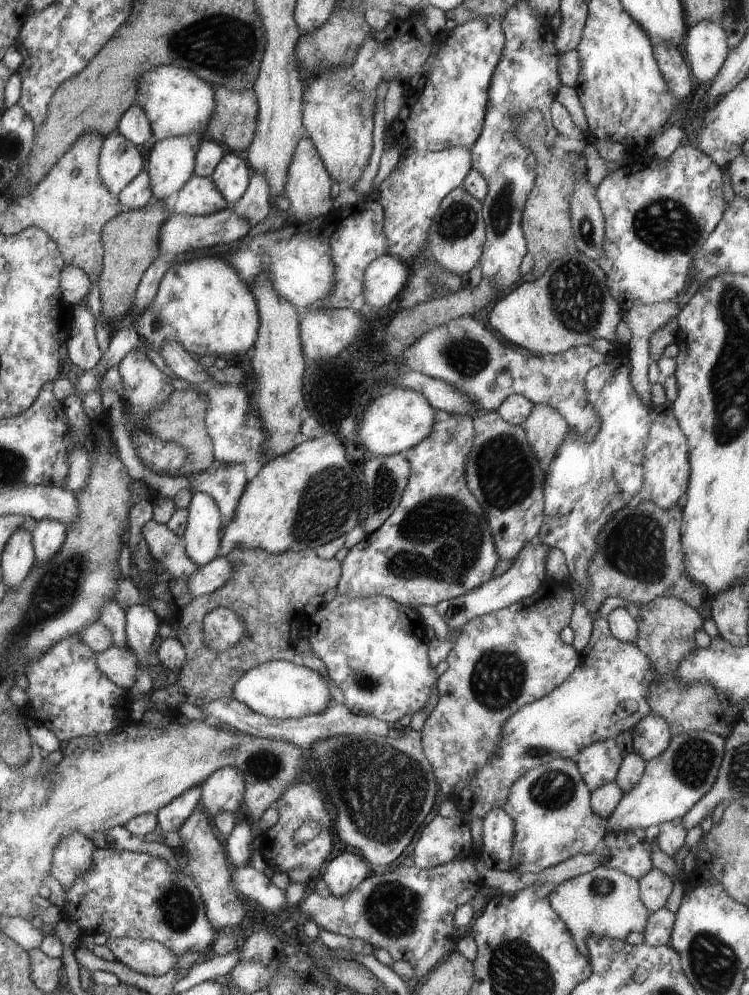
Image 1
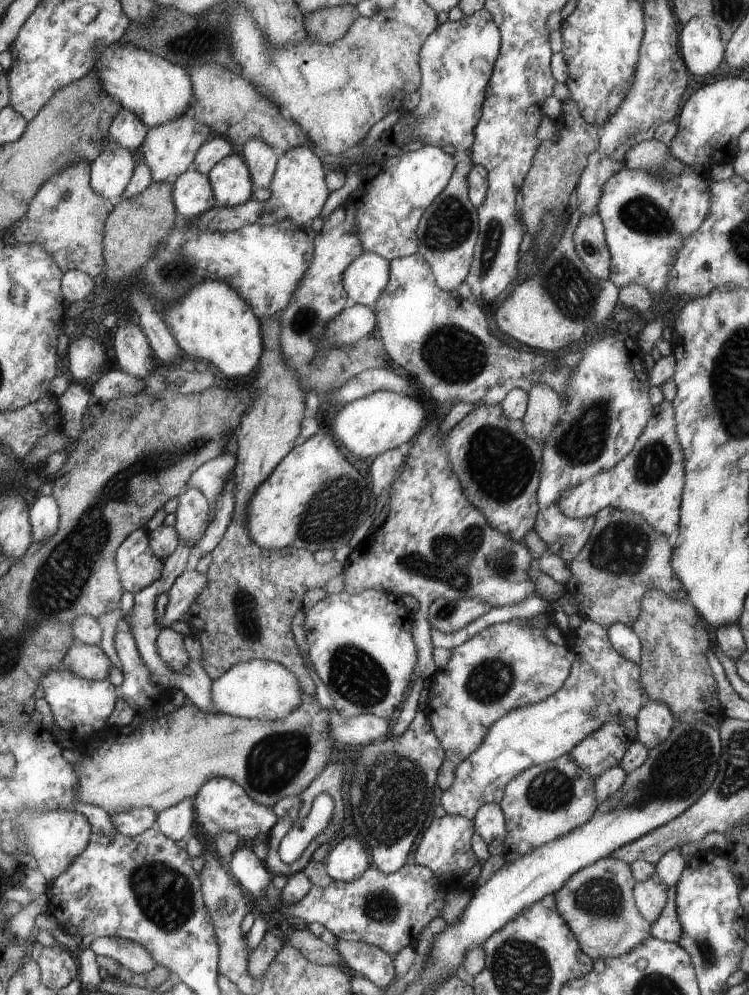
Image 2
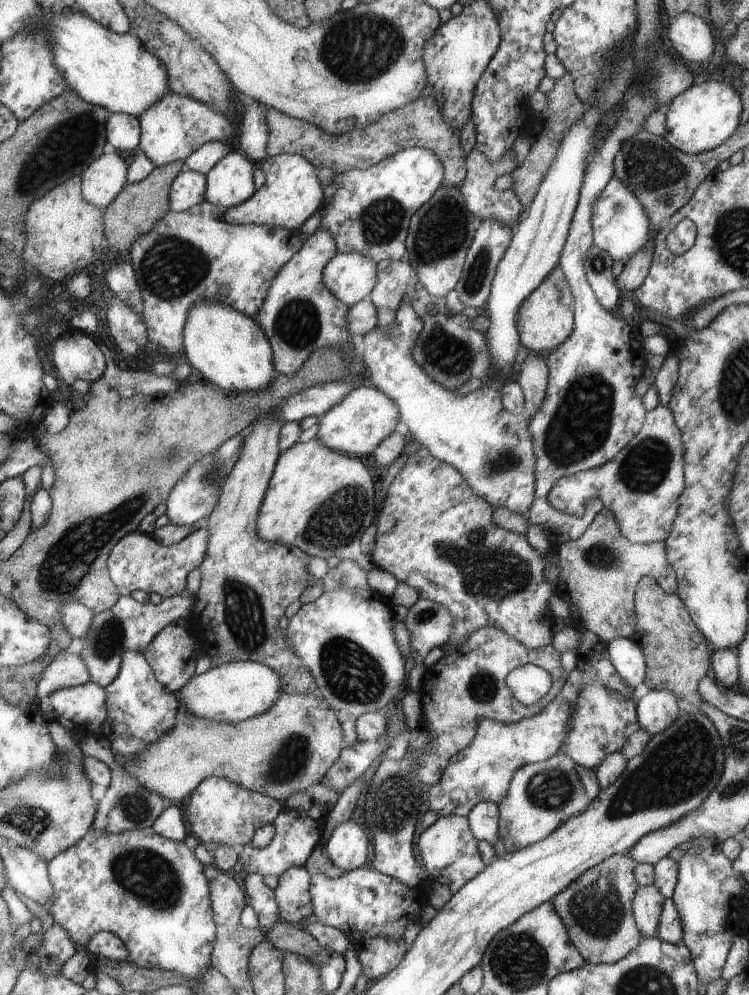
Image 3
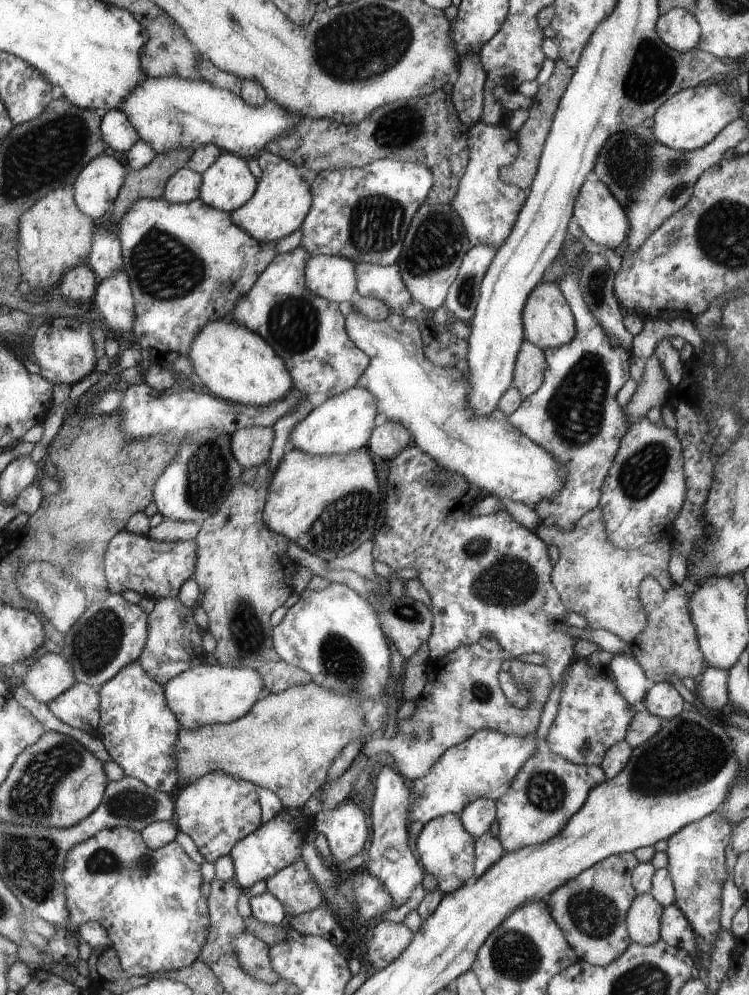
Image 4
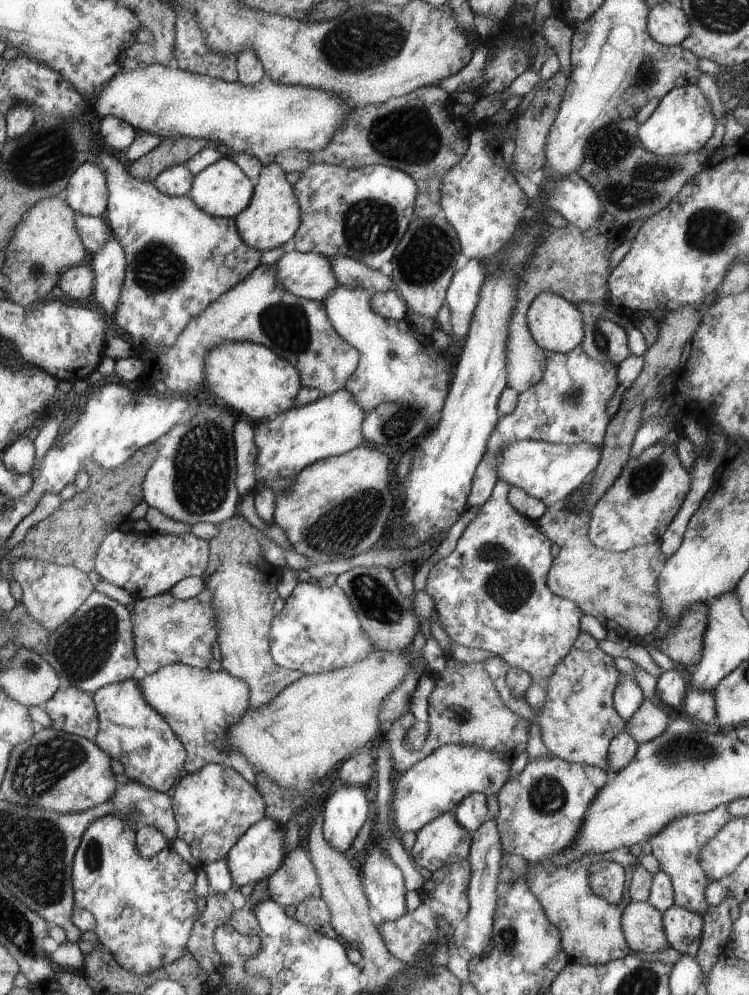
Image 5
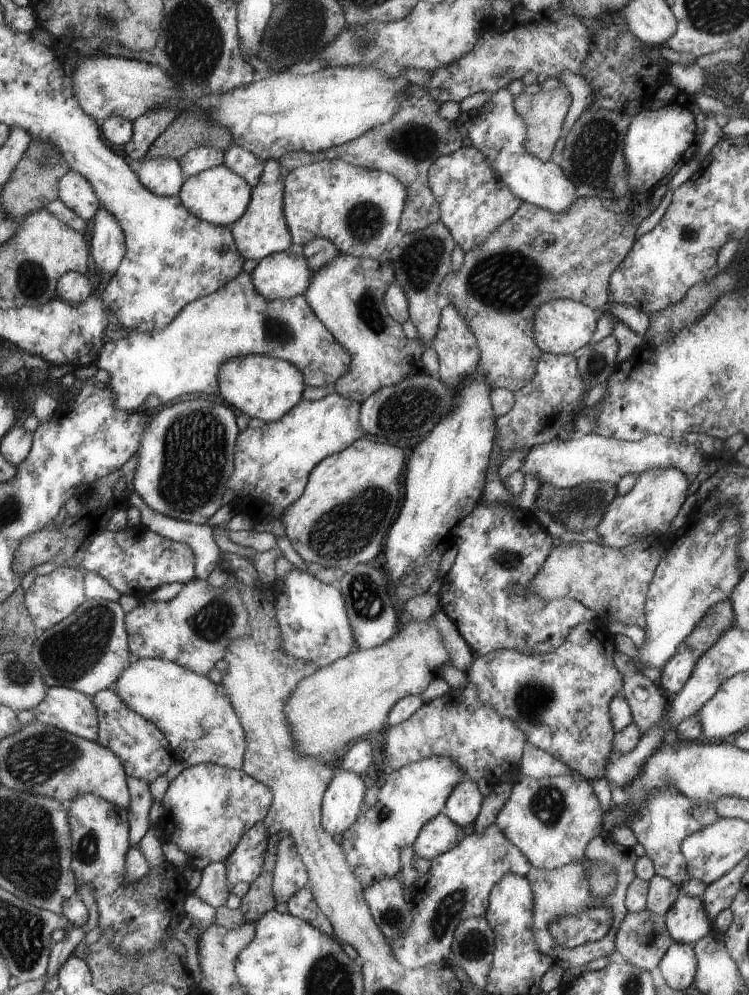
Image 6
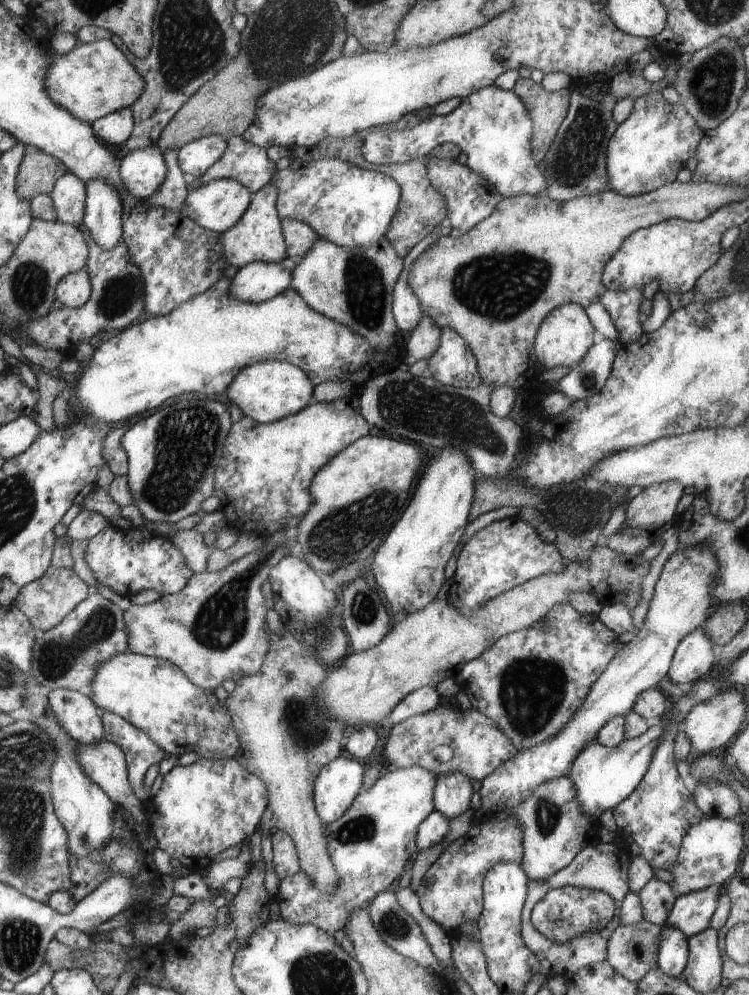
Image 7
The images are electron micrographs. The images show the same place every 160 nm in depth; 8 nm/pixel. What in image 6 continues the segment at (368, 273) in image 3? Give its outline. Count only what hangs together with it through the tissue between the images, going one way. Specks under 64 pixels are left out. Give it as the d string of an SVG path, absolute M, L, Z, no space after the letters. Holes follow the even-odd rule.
M288 248L259 261L251 273L258 292L267 299L294 298L309 290L314 270L300 250Z

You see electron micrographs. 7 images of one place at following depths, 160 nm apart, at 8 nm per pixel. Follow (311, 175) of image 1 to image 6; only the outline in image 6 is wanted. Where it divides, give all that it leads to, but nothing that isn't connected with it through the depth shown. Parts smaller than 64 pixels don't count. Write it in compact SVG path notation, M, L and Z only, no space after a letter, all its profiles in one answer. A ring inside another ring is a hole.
M266 161L258 184L252 187L249 208L230 226L236 245L246 259L260 260L292 248L292 232L289 230L285 210L282 210L282 194L285 194L285 190L282 190L280 163Z

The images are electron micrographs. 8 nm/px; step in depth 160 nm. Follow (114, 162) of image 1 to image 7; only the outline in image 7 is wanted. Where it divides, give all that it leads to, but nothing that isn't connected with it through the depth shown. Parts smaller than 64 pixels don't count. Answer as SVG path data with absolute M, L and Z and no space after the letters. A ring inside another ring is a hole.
M70 172L57 181L49 193L61 223L78 225L84 221L88 190L86 183Z

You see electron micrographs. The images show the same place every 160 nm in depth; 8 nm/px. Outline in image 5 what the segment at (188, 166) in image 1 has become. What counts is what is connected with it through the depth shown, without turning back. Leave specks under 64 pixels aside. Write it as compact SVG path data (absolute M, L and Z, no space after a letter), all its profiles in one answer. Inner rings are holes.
M153 64L134 71L126 71L124 68L120 70L105 86L105 90L94 99L92 110L96 118L115 116L124 119L138 131L146 131L161 139L178 137L204 139L226 154L256 155L265 167L274 161L274 157L282 151L323 149L333 140L333 136L337 133L337 128L341 126L348 110L352 112L354 109L343 99L337 95L331 95L327 91L278 84L268 75L265 75L265 78L256 84L243 85L238 81L229 83L222 79L183 71L174 65L165 67Z

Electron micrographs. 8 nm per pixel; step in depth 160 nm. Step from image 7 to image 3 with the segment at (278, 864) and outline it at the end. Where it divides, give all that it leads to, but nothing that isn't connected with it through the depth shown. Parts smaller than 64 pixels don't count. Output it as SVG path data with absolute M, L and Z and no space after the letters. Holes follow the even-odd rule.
M292 867L286 870L279 877L278 886L275 894L278 906L280 907L280 918L283 921L299 924L303 918L312 917L313 895L312 895L312 876L306 871L305 867Z

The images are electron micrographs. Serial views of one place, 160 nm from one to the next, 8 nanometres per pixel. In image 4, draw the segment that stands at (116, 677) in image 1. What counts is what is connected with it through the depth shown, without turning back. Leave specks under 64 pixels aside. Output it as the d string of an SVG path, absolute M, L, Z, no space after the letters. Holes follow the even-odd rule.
M44 653L30 661L29 670L22 682L22 686L37 701L47 703L72 688L77 683L77 677L62 653Z

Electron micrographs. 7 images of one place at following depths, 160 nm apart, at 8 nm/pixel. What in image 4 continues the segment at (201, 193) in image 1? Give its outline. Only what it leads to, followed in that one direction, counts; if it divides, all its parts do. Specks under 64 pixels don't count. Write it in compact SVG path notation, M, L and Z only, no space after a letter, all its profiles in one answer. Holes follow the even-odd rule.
M182 167L176 174L169 178L162 193L169 203L187 203L200 198L200 188L203 176L197 171Z

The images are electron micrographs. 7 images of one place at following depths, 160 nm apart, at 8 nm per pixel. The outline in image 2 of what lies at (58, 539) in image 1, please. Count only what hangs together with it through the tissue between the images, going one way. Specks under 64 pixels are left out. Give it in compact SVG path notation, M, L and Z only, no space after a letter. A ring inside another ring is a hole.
M38 495L32 508L29 508L29 518L32 520L33 540L45 543L56 534L59 527L59 506L56 499L50 495Z

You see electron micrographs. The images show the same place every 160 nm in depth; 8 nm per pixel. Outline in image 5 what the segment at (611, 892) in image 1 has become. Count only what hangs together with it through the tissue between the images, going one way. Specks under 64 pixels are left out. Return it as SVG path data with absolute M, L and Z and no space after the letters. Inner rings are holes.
M624 848L603 855L591 853L568 867L540 864L540 866L535 866L530 874L527 874L527 885L543 906L548 921L560 931L561 943L569 956L568 962L570 963L601 965L614 959L624 958L632 952L621 927L623 910L631 901L627 892L628 882L625 884L625 892L620 902L616 904L612 904L603 896L596 894L590 884L590 865L601 858L622 866L627 880L631 878L633 870L640 864L640 858L634 856L630 849Z

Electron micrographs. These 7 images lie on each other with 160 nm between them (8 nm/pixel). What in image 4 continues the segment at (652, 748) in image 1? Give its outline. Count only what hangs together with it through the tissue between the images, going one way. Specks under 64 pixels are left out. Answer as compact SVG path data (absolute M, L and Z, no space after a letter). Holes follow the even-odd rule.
M658 682L651 683L641 705L651 715L668 720L682 712L684 701L671 682Z

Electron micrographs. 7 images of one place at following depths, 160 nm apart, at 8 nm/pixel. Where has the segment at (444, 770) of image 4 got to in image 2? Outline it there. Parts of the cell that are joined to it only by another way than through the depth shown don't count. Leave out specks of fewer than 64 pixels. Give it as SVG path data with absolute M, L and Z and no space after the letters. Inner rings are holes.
M583 619L574 632L574 640L574 644L570 646L575 652L575 659L570 674L560 690L540 702L518 707L499 718L490 726L488 734L478 750L473 751L468 758L458 764L455 770L454 784L447 791L444 791L440 798L440 805L443 806L446 814L460 815L472 821L483 804L499 804L505 786L521 772L569 754L579 742L600 729L612 717L635 720L640 709L648 702L648 699L642 693L639 663L632 662L618 654L608 638L607 628L593 620Z

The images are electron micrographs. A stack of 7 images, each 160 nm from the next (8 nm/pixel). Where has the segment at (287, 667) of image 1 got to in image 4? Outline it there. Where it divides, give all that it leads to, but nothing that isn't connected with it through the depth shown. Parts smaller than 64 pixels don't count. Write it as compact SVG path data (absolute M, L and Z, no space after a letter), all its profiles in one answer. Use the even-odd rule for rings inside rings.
M196 665L181 672L164 686L165 697L170 710L179 724L187 729L206 725L231 723L245 716L250 709L268 694L263 676L252 667Z

